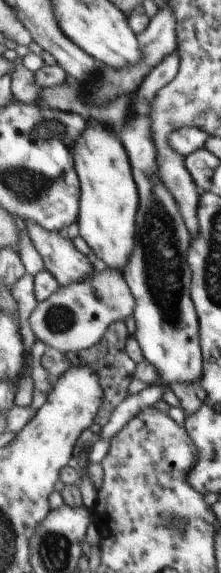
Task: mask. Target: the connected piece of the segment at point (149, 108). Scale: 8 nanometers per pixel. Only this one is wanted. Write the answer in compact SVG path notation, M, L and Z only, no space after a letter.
M176 52L168 55L146 77L142 88L133 98L131 117L121 134L135 167L135 177L143 201L137 224L135 253L125 268L127 281L137 298L134 314L137 331L134 336L145 358L158 368L160 379L156 384L169 387L174 383L200 382L205 369L202 326L192 292L195 272L188 258L191 256L194 238L175 194L161 179L159 146L153 129L153 102L156 95L178 76L180 69L181 58L179 52Z

